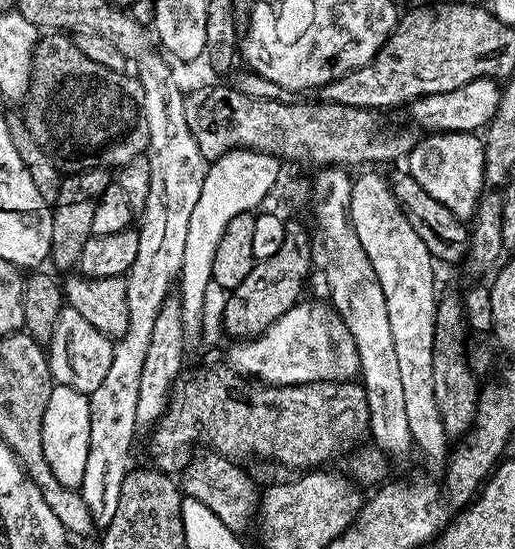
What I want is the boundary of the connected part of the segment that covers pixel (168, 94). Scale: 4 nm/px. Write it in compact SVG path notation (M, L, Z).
M147 49L136 59L136 78L144 93L142 112L148 121L150 146L145 154L148 157L148 169L152 169L152 185L148 185L148 201L140 213L142 224L136 227L140 249L136 249L136 261L132 261L125 276L128 329L114 343L112 366L108 368L104 381L100 381L100 389L88 396L88 458L82 470L78 492L89 511L91 522L102 529L116 515L120 488L130 469L128 455L136 434L136 397L140 397L140 369L144 365L144 357L148 357L152 325L156 325L158 311L171 294L172 284L178 278L178 270L182 268L188 221L200 198L208 166L208 160L202 156L192 137L192 129L188 129L184 90L178 84L173 69L166 64L167 56L155 51Z

